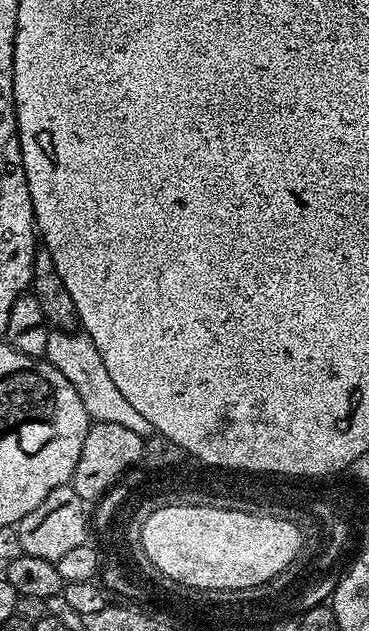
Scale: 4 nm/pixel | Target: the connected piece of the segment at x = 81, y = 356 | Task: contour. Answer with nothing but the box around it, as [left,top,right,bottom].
[45,330,153,438]

